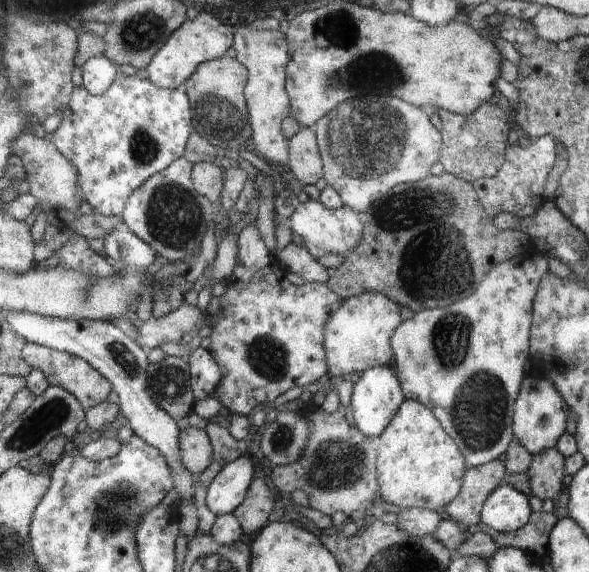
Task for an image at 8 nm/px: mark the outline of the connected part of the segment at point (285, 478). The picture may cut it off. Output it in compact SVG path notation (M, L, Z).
M342 405L334 412L326 412L322 407L310 408L309 411L309 420L313 421L313 426L304 454L296 463L271 466L271 478L280 496L289 496L294 490L302 490L308 496L310 507L328 516L344 512L350 518L352 512L374 506L372 500L379 484L376 450L372 450L370 440L355 426L348 426Z

